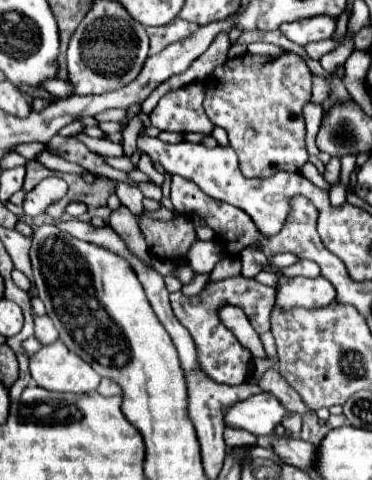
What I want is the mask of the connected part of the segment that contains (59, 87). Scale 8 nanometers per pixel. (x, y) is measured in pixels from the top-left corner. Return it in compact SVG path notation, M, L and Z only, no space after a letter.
M50 80L50 82L46 82L44 88L58 98L70 98L72 96L70 94L70 82L66 82L66 80Z

